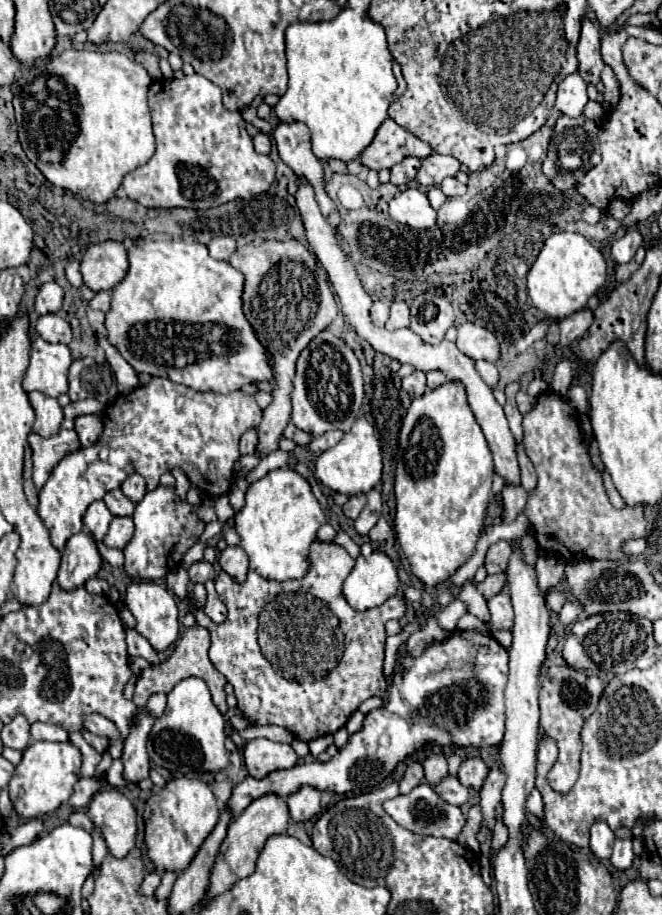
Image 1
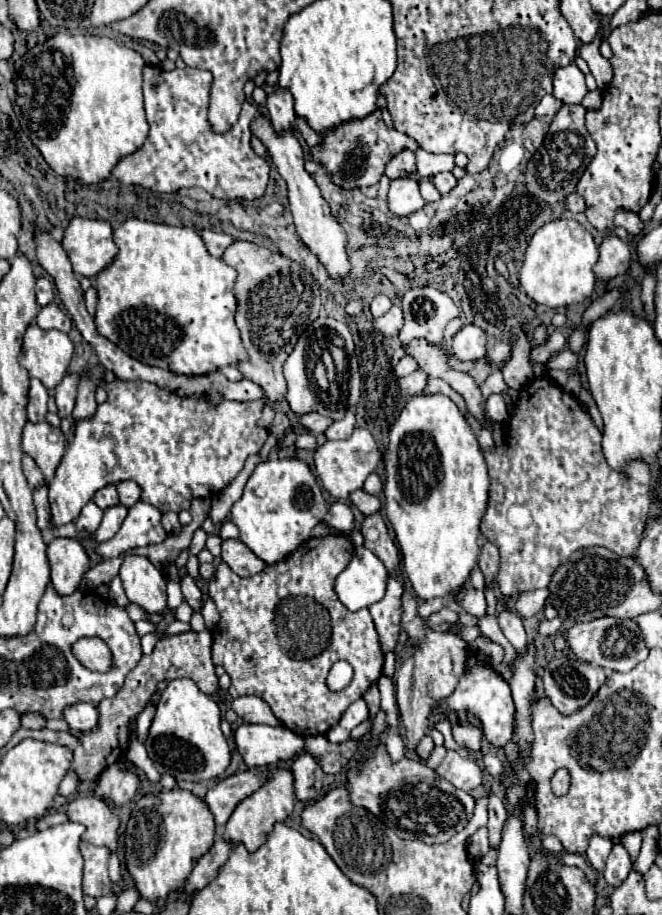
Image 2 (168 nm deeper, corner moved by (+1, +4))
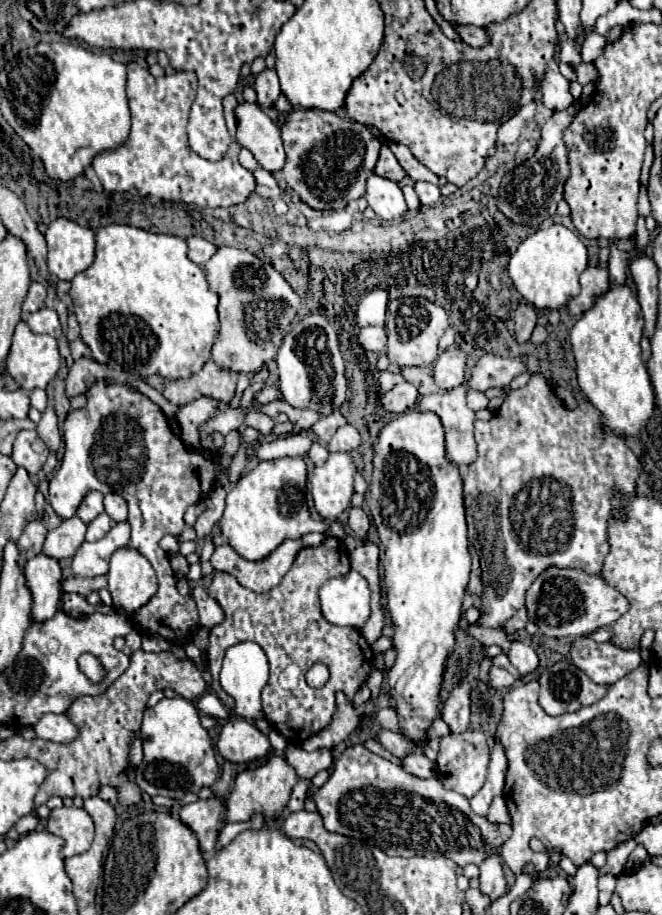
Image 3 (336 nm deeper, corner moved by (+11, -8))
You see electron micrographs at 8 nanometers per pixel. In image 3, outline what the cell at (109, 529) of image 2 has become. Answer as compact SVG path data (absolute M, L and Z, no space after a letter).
M100 514L98 518L94 518L94 520L88 524L86 540L88 540L88 542L96 542L96 540L104 538L114 524L116 524L116 522L112 522L112 518L108 518L108 514Z

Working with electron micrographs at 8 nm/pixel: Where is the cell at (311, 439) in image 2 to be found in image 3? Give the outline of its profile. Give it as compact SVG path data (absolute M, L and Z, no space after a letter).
M314 442L312 448L310 448L310 452L308 452L308 458L310 458L316 466L320 466L320 464L326 462L326 458L328 458L328 450L326 450L324 446L320 446L318 442Z

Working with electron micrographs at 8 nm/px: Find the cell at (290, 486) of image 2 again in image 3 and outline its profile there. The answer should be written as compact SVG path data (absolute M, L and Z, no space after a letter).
M278 458L260 462L228 490L226 510L220 520L222 534L230 546L246 560L268 558L284 540L298 540L310 532L326 534L326 522L314 522L306 506L306 464L302 458Z

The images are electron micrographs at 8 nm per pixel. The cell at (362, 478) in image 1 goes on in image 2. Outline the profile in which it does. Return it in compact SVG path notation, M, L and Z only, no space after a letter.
M354 428L352 436L346 440L328 440L314 454L314 471L321 485L336 498L346 500L354 490L360 490L368 474L376 470L376 464L382 458L376 448L372 434L364 428Z

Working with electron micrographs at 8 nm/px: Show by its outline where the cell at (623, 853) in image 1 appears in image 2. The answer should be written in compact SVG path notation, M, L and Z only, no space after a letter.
M614 844L612 852L610 852L608 860L606 860L606 868L604 868L606 884L618 888L626 880L630 868L632 868L632 860L630 860L626 848L622 844Z

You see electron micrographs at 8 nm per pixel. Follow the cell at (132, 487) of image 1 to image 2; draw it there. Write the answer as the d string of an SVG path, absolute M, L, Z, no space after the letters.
M122 480L122 482L116 484L116 488L118 488L118 496L120 496L120 504L122 506L130 508L140 500L140 486L136 482Z

